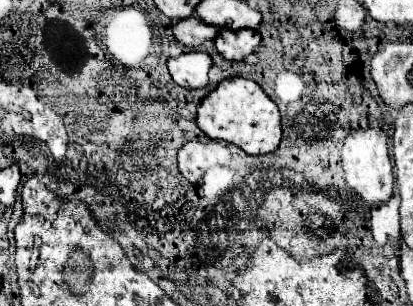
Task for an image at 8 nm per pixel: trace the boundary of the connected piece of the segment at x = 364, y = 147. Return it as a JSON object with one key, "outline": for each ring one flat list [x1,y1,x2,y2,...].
{"outline":[[359,128,351,130,343,144,343,170,347,186,359,194,363,208,371,210,383,206,393,194,393,162,389,154,387,134,381,128]]}

